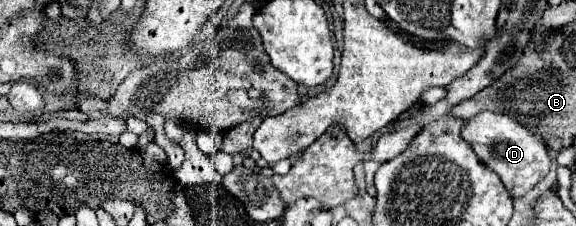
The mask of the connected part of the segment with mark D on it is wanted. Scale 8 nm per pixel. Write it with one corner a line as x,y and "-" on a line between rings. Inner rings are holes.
476,114
464,126
462,136
472,144
478,158
502,178
510,196
522,196
524,192
532,190
550,170
550,156
542,138
506,114

